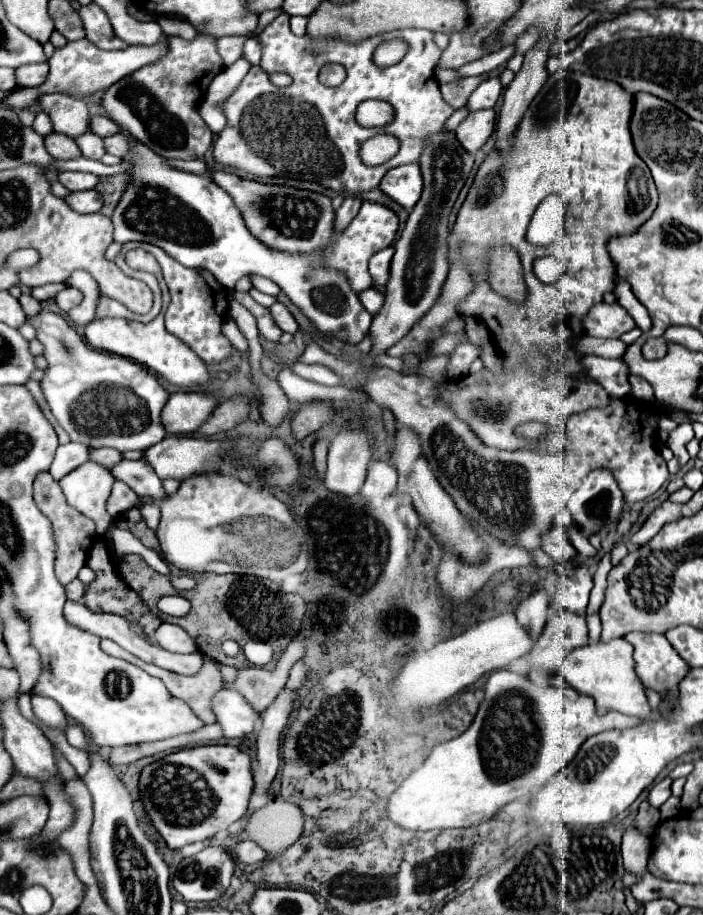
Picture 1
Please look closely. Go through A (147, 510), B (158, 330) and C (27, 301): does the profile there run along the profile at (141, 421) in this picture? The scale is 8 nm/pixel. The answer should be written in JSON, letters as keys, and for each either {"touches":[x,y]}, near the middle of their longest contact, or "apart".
{"A":"apart","B":{"touches":[123,357]},"C":{"touches":[35,314]}}

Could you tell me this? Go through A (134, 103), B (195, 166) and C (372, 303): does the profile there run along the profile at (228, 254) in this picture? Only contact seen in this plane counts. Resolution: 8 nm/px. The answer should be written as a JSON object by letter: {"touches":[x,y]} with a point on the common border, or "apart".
{"A":{"touches":[148,146]},"B":{"touches":[185,170]},"C":{"touches":[363,305]}}

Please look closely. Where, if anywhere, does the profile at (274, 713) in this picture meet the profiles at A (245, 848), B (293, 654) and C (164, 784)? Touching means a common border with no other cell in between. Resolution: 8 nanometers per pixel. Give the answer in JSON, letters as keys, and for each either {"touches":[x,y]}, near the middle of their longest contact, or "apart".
{"A":"apart","B":{"touches":[283,687]},"C":{"touches":[252,773]}}

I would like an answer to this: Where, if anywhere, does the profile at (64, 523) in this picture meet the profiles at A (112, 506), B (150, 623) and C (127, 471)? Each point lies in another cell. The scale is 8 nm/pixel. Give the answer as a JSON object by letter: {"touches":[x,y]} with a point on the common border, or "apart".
{"A":"apart","B":{"touches":[89,550]},"C":"apart"}

